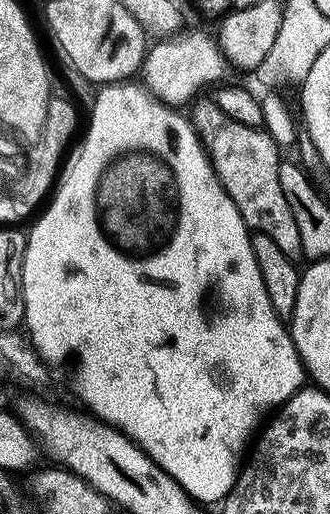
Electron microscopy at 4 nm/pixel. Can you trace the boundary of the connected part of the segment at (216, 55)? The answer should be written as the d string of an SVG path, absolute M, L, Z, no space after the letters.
M191 34L188 38L183 37L167 36L156 41L159 43L156 46L154 43L148 49L141 67L142 85L151 91L154 98L160 98L166 106L176 108L183 108L183 105L186 107L200 93L198 90L202 86L221 81L226 76L227 70L229 71L227 57L212 35L211 38L207 34Z

